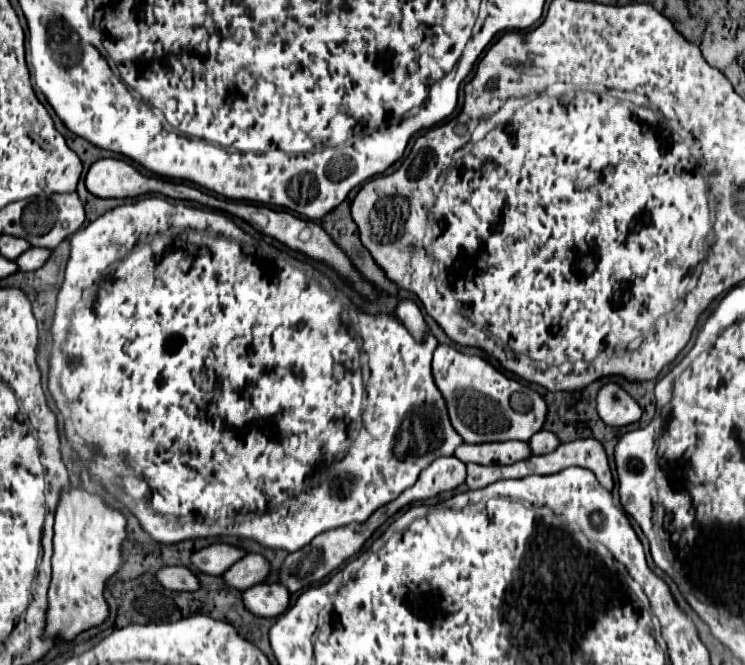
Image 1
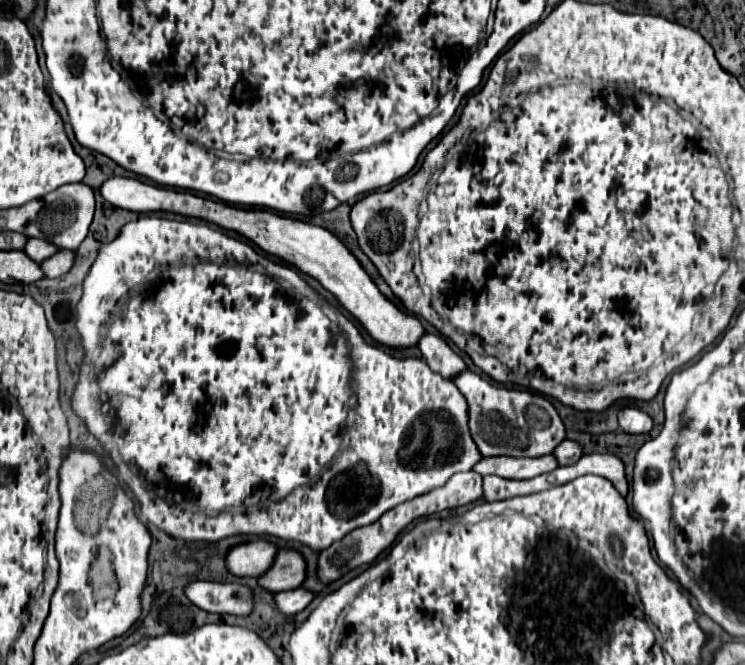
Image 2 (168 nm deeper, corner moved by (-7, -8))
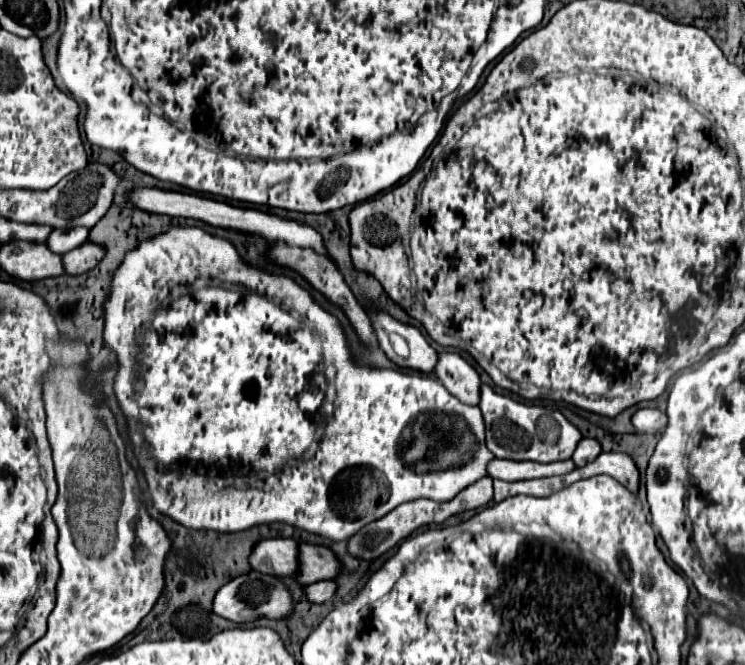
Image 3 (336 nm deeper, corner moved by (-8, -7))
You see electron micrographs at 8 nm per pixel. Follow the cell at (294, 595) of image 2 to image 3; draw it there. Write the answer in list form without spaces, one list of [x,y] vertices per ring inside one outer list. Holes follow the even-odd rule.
[[[331,579],[329,581],[317,581],[317,583],[311,583],[305,587],[305,597],[311,603],[327,603],[333,597],[335,589],[337,589],[337,585]]]

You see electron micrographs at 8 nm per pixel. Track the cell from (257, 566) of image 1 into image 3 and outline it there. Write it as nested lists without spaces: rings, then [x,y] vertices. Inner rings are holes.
[[[301,543],[299,545],[299,569],[295,579],[301,585],[311,585],[323,579],[335,579],[339,573],[339,561],[327,547]]]

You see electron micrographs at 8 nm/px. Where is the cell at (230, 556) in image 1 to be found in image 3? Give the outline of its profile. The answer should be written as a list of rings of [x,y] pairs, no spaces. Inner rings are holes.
[[[263,539],[249,555],[251,569],[275,577],[289,577],[297,571],[297,541],[295,539]]]

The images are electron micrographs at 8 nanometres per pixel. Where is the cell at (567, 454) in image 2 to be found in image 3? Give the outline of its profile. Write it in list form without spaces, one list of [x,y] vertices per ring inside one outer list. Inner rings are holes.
[[[581,439],[571,459],[575,461],[575,467],[583,467],[591,463],[599,453],[601,453],[601,445],[595,439]]]

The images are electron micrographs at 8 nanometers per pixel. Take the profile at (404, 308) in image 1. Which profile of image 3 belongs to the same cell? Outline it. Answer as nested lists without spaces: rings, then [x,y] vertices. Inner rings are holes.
[[[439,353],[435,365],[437,379],[451,391],[459,401],[467,405],[479,403],[479,373],[457,353]]]

